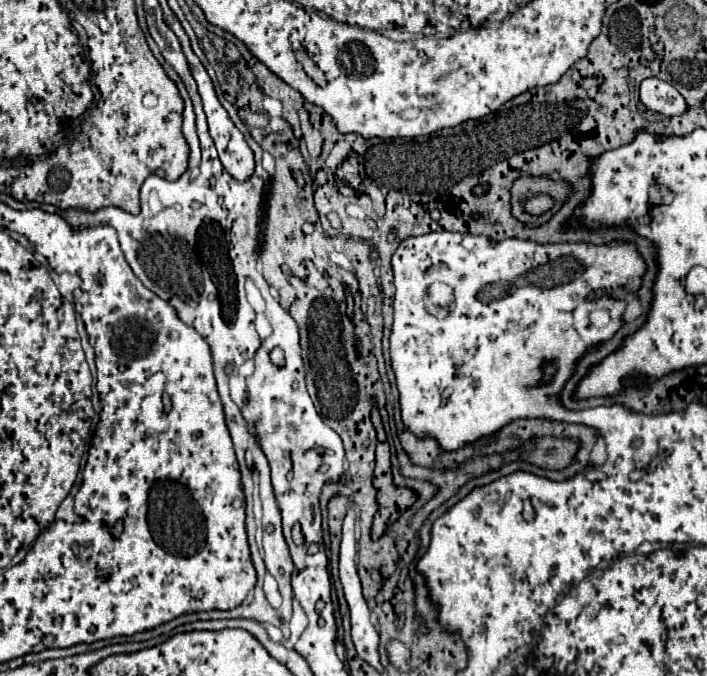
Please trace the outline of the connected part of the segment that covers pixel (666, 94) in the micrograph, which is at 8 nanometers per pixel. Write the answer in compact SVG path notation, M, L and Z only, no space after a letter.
M645 78L641 82L641 102L665 116L679 116L689 110L685 98L669 82L659 78Z

